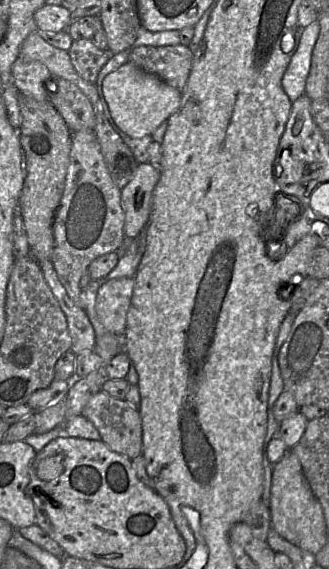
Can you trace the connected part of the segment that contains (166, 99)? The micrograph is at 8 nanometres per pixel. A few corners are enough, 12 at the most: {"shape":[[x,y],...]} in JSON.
{"shape":[[131,63],[101,90],[115,125],[149,136],[178,110],[180,90]]}

